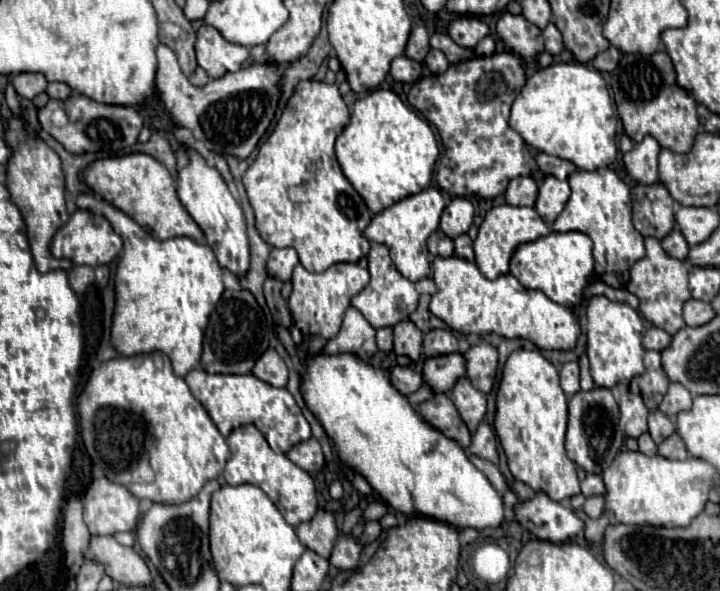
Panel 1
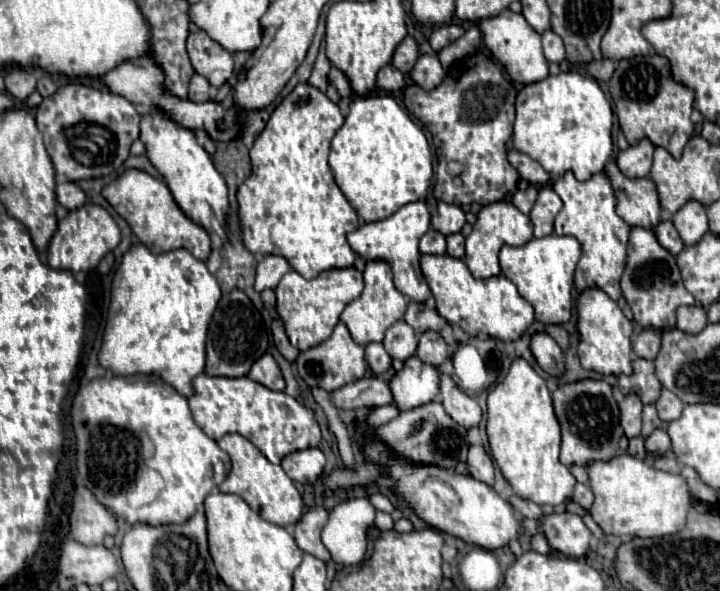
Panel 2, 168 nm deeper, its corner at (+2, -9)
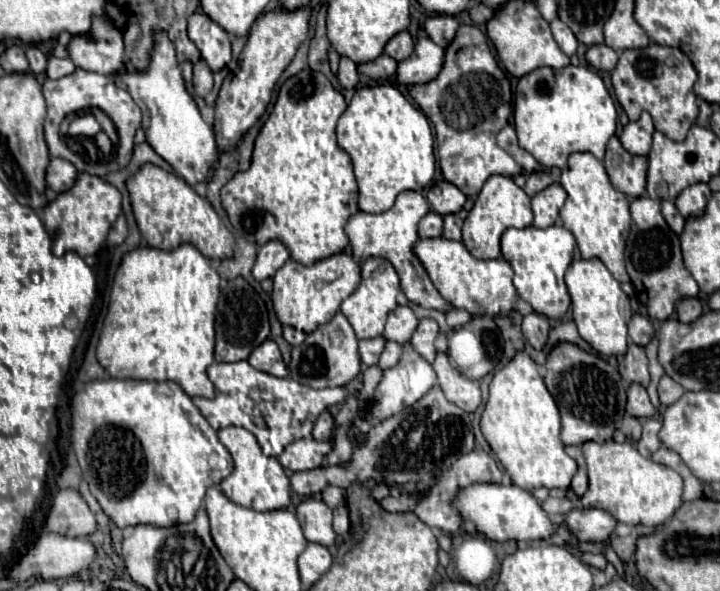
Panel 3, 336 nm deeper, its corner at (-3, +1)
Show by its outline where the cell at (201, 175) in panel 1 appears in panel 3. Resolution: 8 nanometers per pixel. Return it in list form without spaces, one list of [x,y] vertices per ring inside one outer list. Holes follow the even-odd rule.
[[[154,31],[154,49],[150,53],[150,63],[144,71],[122,71],[112,75],[112,79],[116,85],[122,85],[122,89],[126,89],[142,109],[142,129],[150,147],[162,159],[166,159],[172,169],[186,179],[188,185],[206,179],[212,163],[218,159],[216,139],[212,127],[200,117],[198,105],[186,89],[182,71],[176,61],[176,51],[168,35],[162,31]]]

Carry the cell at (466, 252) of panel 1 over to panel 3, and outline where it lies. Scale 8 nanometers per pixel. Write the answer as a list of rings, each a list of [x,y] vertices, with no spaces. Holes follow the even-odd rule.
[[[450,213],[450,215],[446,215],[444,217],[444,231],[442,231],[442,235],[446,237],[446,239],[454,239],[454,241],[460,241],[462,239],[462,219],[458,217],[458,215],[454,215],[454,213]]]

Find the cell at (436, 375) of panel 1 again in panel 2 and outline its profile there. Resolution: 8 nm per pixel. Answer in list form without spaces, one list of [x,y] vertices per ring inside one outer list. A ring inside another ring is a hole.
[[[409,357],[405,367],[391,379],[393,405],[401,411],[431,403],[439,395],[439,369],[421,363],[417,357]]]

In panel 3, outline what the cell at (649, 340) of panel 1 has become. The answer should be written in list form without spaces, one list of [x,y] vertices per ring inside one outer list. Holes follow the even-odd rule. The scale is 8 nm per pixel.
[[[634,313],[632,319],[630,319],[630,323],[628,323],[628,335],[630,335],[630,339],[636,345],[644,347],[644,345],[650,343],[650,339],[654,335],[654,327],[652,327],[652,323],[650,323],[648,317],[642,317],[642,315]]]

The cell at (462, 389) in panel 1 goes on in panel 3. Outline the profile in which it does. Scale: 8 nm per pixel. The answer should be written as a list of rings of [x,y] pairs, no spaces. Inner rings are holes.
[[[438,353],[434,361],[434,371],[438,375],[438,383],[448,401],[472,413],[480,405],[480,385],[474,379],[464,377],[450,361],[446,353]]]

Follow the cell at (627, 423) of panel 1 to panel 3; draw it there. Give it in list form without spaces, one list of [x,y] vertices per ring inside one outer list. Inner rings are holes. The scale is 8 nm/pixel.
[[[632,383],[628,387],[628,405],[626,413],[638,419],[648,419],[656,415],[656,407],[650,403],[646,389],[640,383]]]

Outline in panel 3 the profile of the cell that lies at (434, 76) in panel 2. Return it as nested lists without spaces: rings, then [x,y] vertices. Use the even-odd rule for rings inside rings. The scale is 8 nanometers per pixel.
[[[420,37],[414,45],[414,53],[398,63],[396,79],[402,85],[416,85],[432,81],[444,63],[444,49],[438,47],[432,39]]]

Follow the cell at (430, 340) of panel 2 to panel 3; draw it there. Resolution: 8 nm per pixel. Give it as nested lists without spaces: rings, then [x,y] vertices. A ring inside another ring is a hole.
[[[420,319],[410,343],[414,345],[414,351],[418,355],[422,355],[426,361],[434,361],[436,357],[436,347],[434,347],[434,339],[438,335],[438,323],[434,319]]]

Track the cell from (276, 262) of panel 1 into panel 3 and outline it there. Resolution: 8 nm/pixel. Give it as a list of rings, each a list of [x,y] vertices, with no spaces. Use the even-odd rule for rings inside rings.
[[[268,241],[258,249],[256,263],[252,269],[252,275],[256,281],[264,281],[268,277],[274,277],[274,273],[290,259],[288,249],[280,241]]]

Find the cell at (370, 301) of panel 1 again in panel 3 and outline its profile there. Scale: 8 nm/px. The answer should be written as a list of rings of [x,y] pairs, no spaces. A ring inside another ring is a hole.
[[[366,259],[364,265],[360,267],[362,275],[360,275],[360,285],[358,289],[342,303],[340,311],[344,313],[344,317],[350,321],[354,333],[358,339],[374,339],[380,337],[386,325],[386,317],[390,311],[396,309],[396,295],[400,293],[400,281],[398,275],[394,271],[394,267],[386,261],[386,259]]]

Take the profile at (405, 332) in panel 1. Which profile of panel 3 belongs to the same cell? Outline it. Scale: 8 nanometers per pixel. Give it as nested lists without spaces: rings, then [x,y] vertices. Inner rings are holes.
[[[398,305],[388,315],[388,321],[384,327],[384,339],[404,345],[406,341],[410,341],[416,327],[418,327],[418,317],[412,313],[412,309],[406,305]]]

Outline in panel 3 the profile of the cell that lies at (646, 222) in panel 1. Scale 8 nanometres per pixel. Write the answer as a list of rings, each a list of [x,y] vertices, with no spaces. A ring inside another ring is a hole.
[[[612,137],[608,141],[604,167],[608,171],[610,183],[628,197],[638,197],[646,189],[648,159],[642,155],[626,153],[618,137]]]

